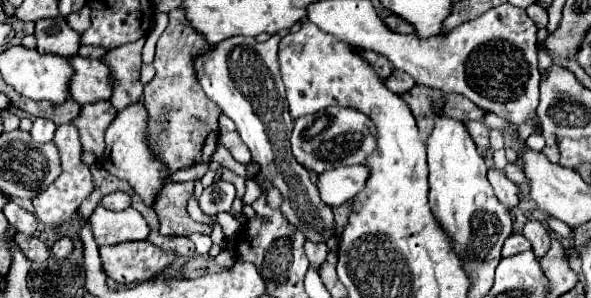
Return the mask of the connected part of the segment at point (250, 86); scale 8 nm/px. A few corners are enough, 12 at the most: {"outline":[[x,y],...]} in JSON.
{"outline":[[280,35],[228,37],[196,77],[306,239],[332,209],[290,151]]}

